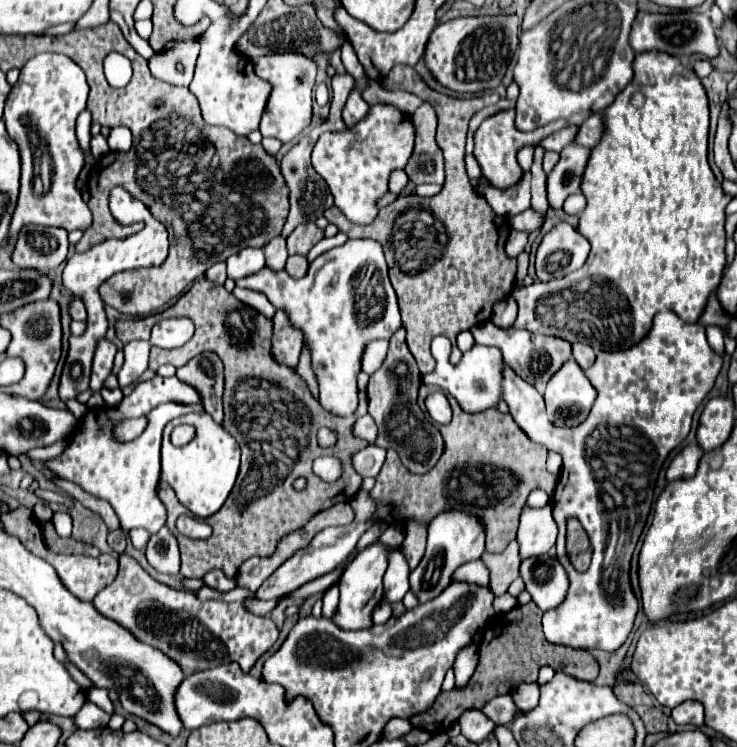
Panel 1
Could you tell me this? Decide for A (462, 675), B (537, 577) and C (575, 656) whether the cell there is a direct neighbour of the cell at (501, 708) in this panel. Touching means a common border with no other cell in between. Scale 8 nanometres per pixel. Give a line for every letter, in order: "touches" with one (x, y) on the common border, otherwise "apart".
A: apart
B: apart
C: touches (493, 698)

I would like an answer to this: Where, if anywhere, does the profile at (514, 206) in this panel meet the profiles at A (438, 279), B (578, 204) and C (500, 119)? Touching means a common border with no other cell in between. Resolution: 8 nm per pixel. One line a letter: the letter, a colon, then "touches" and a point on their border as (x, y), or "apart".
A: touches (493, 210)
B: apart
C: touches (507, 188)

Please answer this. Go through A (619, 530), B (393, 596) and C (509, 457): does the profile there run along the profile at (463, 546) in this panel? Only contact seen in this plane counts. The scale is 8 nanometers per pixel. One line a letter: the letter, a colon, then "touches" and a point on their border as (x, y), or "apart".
A: apart
B: touches (409, 580)
C: touches (466, 512)

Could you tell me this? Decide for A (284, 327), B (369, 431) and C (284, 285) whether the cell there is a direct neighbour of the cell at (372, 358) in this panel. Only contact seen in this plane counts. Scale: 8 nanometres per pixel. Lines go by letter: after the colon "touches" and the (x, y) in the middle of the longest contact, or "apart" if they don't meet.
A: apart
B: apart
C: touches (364, 349)

